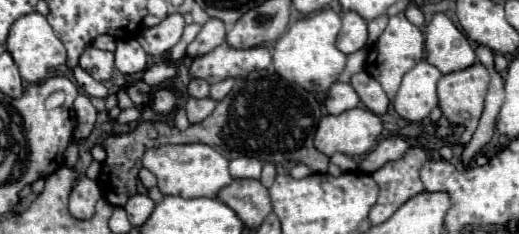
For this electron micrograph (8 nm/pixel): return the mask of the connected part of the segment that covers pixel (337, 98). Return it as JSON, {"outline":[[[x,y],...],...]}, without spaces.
{"outline":[[[334,82],[332,88],[328,90],[328,98],[326,98],[328,114],[342,114],[346,110],[356,108],[358,104],[360,104],[360,98],[350,84]]]}

